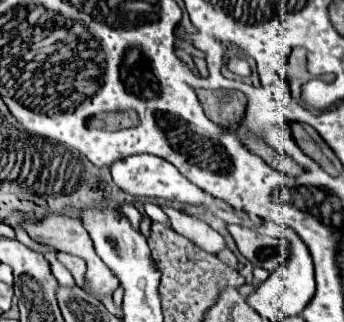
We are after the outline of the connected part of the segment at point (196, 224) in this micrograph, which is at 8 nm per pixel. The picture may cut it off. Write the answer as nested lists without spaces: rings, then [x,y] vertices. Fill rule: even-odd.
[[[161,207],[161,209],[167,213],[171,229],[175,229],[183,237],[191,239],[193,243],[197,243],[201,249],[215,255],[225,247],[225,239],[215,229],[211,229],[207,223],[203,223],[201,219],[191,217],[191,215],[177,211],[173,207]]]

